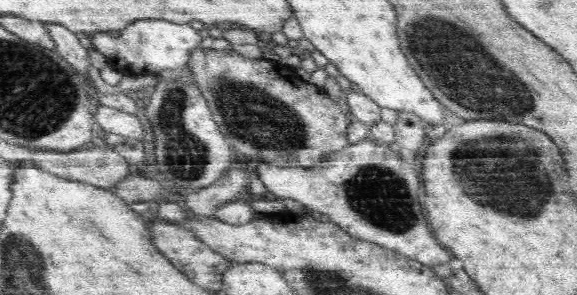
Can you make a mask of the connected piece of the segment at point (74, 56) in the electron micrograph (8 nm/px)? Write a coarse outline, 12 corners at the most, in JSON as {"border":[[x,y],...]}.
{"border":[[45,23],[55,50],[85,74],[88,50],[61,23]]}

